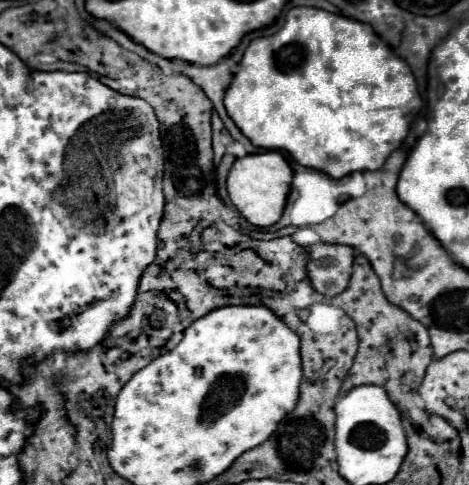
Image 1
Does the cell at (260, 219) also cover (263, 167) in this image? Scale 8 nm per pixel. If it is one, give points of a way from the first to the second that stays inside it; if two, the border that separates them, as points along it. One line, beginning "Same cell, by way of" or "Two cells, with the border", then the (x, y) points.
Same cell, by way of (270, 194)

